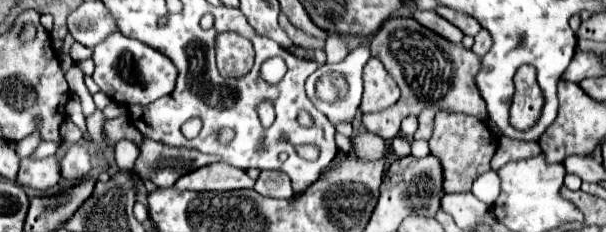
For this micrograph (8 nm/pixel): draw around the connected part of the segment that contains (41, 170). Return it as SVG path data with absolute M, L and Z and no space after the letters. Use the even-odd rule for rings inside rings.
M47 157L41 161L21 159L21 169L17 175L17 183L23 187L31 187L35 191L45 191L57 185L61 179L59 161L55 157Z

